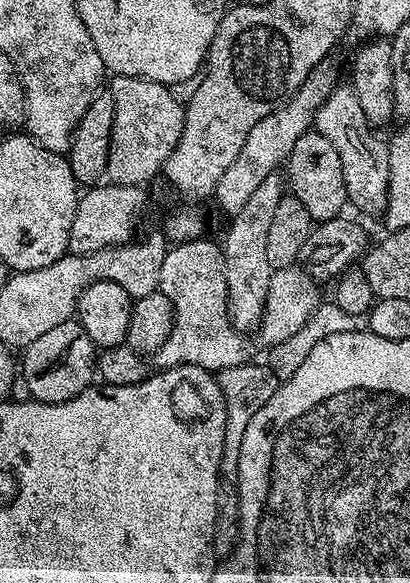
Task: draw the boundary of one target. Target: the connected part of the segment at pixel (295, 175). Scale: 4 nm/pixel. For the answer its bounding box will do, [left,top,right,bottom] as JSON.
[287,131,347,223]

